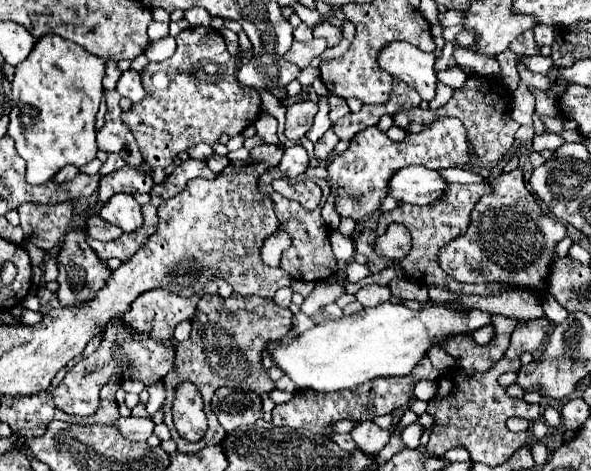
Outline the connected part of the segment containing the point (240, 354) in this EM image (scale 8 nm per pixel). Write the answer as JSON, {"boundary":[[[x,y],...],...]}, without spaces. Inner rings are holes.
{"boundary":[[[205,293],[199,299],[195,317],[191,319],[191,323],[193,323],[191,337],[183,343],[177,343],[175,369],[163,377],[163,383],[167,389],[167,399],[163,405],[164,423],[169,427],[179,451],[197,453],[199,449],[203,449],[207,445],[221,443],[221,437],[225,437],[225,429],[217,423],[215,413],[209,407],[211,395],[219,387],[253,389],[255,393],[269,393],[275,389],[275,383],[269,379],[269,375],[261,367],[261,351],[265,347],[265,341],[283,339],[291,331],[291,319],[293,319],[293,313],[289,309],[275,305],[273,301],[269,301],[265,297],[255,297],[255,295],[245,297],[245,295],[233,293],[229,299],[223,299],[219,295]],[[181,381],[195,383],[195,387],[199,389],[199,393],[205,401],[208,429],[201,441],[197,441],[197,443],[185,441],[173,425],[173,397],[175,397],[177,385]]]}

